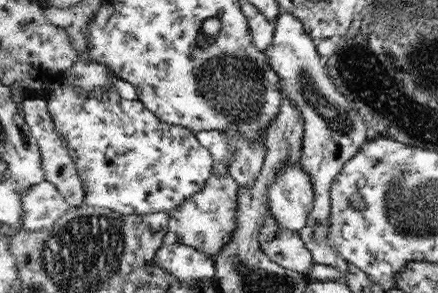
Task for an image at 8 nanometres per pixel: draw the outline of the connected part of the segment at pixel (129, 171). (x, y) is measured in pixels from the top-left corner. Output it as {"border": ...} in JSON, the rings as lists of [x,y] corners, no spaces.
{"border":[[[75,86],[68,88],[58,88],[50,98],[50,112],[55,120],[57,132],[59,132],[65,142],[68,142],[68,148],[71,155],[78,160],[78,169],[80,175],[85,182],[87,190],[86,204],[90,206],[99,206],[100,208],[108,208],[116,210],[122,214],[150,214],[152,212],[168,212],[172,214],[172,210],[176,210],[179,206],[185,204],[187,200],[193,198],[195,194],[201,192],[205,188],[206,181],[208,181],[214,172],[214,158],[212,152],[205,146],[202,146],[198,140],[197,131],[185,126],[178,126],[177,124],[166,122],[160,118],[153,110],[148,109],[144,102],[140,100],[124,100],[118,90],[105,90],[101,97],[88,97],[88,93],[76,89]]]}

